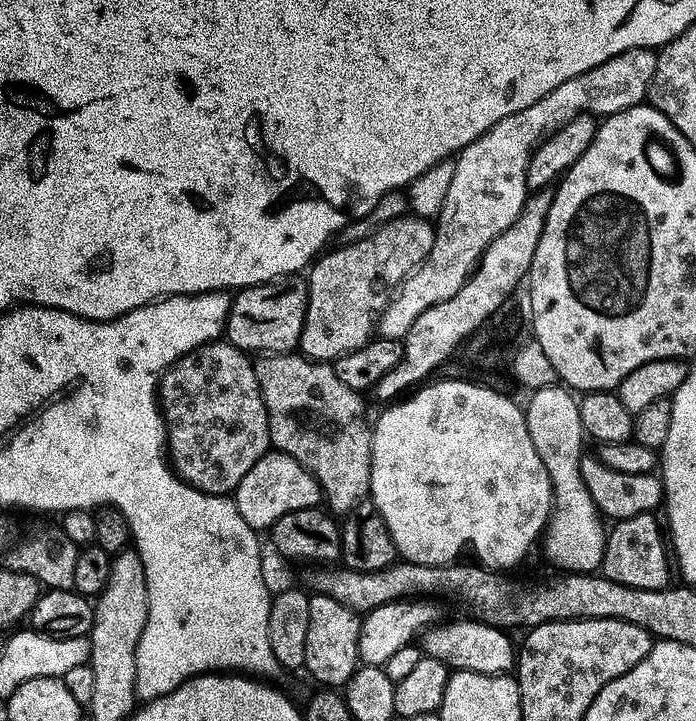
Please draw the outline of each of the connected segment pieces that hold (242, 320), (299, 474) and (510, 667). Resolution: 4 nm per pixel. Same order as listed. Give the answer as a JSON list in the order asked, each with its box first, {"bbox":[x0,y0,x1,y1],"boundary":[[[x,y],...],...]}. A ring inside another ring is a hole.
[{"bbox":[225,281,309,356],"boundary":[[[301,281],[292,286],[275,283],[241,291],[233,301],[225,328],[227,343],[251,356],[291,355],[299,344],[309,310],[308,287]]]},{"bbox":[234,451,322,534],"boundary":[[[271,451],[242,478],[242,486],[234,493],[238,506],[238,514],[246,518],[246,522],[257,534],[267,533],[286,514],[294,514],[298,510],[319,508],[322,504],[320,484],[294,458],[278,451]]]},{"bbox":[422,618,518,676],"boundary":[[[467,618],[458,624],[441,623],[428,629],[422,637],[422,651],[425,656],[442,662],[453,673],[473,672],[487,676],[506,676],[518,668],[518,648],[507,631],[482,624],[475,618]]]}]

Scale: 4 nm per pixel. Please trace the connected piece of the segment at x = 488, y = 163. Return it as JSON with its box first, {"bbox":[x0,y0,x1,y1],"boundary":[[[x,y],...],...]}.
{"bbox":[379,48,659,340],"boundary":[[[651,48],[630,50],[606,62],[601,68],[596,68],[593,72],[587,72],[566,82],[566,86],[558,86],[554,94],[530,106],[530,110],[522,110],[522,114],[513,114],[510,118],[506,118],[494,130],[478,138],[478,142],[470,145],[465,152],[461,152],[454,164],[456,173],[450,182],[450,194],[438,217],[434,250],[426,263],[417,272],[413,272],[397,291],[392,303],[380,318],[379,335],[385,340],[404,340],[410,334],[414,322],[418,322],[418,318],[422,318],[426,310],[450,302],[450,298],[454,298],[454,294],[458,294],[462,286],[466,286],[468,279],[476,273],[476,269],[480,267],[480,260],[489,246],[498,238],[502,238],[502,234],[506,234],[518,222],[525,206],[528,205],[530,199],[528,171],[532,153],[549,138],[568,127],[570,122],[577,120],[579,116],[587,114],[593,118],[607,118],[645,103],[648,100],[648,88],[652,85],[659,61],[659,55]]]}

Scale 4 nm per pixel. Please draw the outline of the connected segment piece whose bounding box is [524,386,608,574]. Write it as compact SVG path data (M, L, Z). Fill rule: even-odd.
M557 386L546 389L538 389L531 393L532 401L526 404L524 417L526 426L530 430L530 438L534 438L534 450L538 450L538 458L542 458L542 464L552 479L552 519L548 521L547 529L542 537L542 548L548 555L552 564L557 564L568 574L596 574L604 567L604 551L608 545L606 535L605 517L600 515L594 498L590 498L590 490L586 490L586 482L582 478L582 462L586 455L584 440L586 433L582 426L582 414L580 413L580 400L567 387Z

